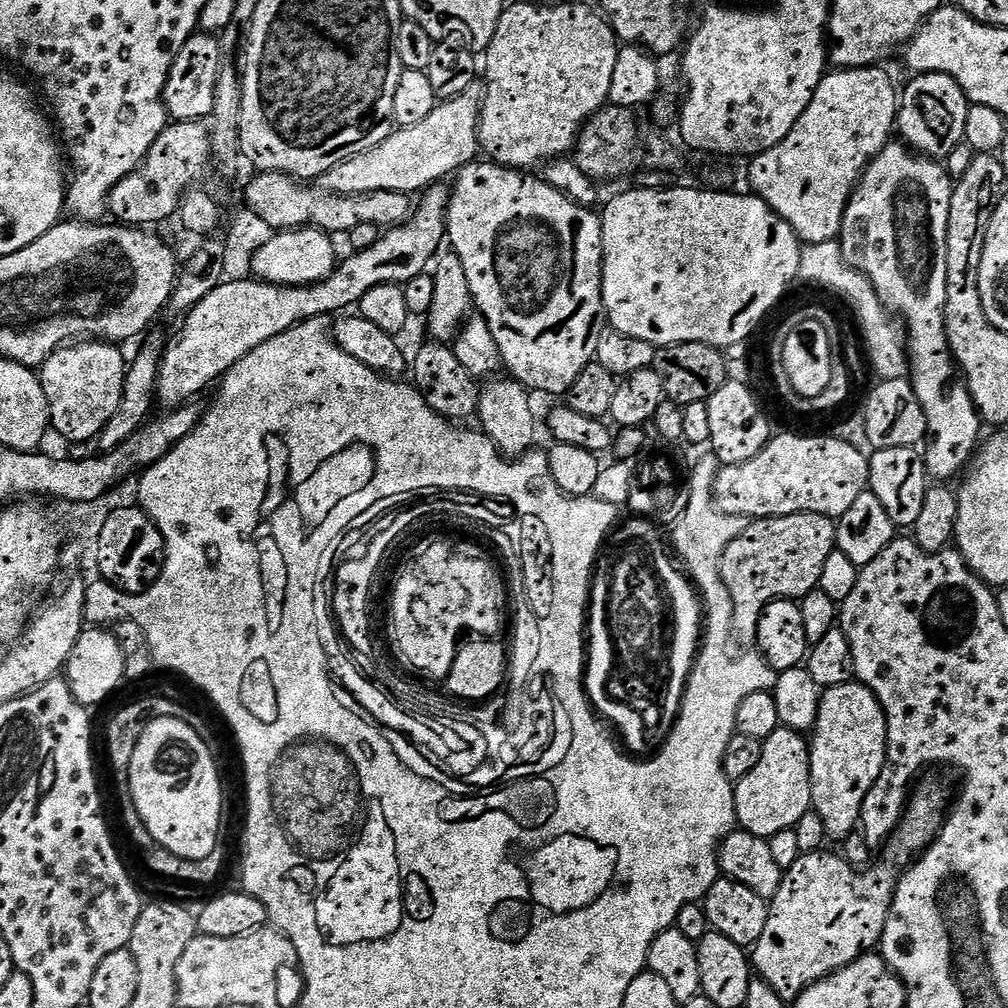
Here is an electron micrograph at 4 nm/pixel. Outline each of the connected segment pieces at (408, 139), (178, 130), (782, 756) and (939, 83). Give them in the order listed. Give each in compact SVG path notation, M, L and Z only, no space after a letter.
M479 83L471 84L466 90L462 90L457 96L451 96L449 100L440 100L418 126L397 127L384 141L362 154L354 154L354 158L346 158L338 162L330 170L326 170L318 178L319 187L325 192L332 192L336 196L355 196L366 192L406 192L420 194L441 183L445 178L459 173L466 164L473 163L478 156L480 142L480 105L484 102L484 88Z
M181 120L169 123L168 127L158 134L158 142L150 146L146 158L139 168L108 195L108 212L113 221L125 226L156 226L163 220L177 215L180 205L189 189L199 185L208 163L213 163L212 138L207 123L195 120Z
M783 726L776 728L774 734L770 734L762 741L762 758L758 758L758 766L754 766L754 770L750 770L746 778L735 781L736 818L739 827L745 832L765 838L795 829L796 823L812 808L811 765L809 741L794 728Z
M925 72L911 77L898 104L898 132L903 143L929 158L948 157L964 140L970 101L954 78L944 72Z

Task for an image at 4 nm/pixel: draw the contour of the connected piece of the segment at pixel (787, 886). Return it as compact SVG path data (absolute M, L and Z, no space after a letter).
M928 780L925 784L919 784L915 785L911 793L900 824L887 841L884 864L876 862L867 870L861 870L848 864L843 855L831 856L825 850L817 850L801 854L794 866L790 866L783 873L778 890L771 897L768 906L766 930L762 930L762 938L758 938L758 942L751 949L750 963L765 983L785 1002L795 1002L811 984L833 976L838 970L842 970L859 956L871 953L879 945L886 918L890 914L892 899L896 897L896 868L907 869L917 854L923 853L925 848L936 841L950 808L948 792L938 781Z

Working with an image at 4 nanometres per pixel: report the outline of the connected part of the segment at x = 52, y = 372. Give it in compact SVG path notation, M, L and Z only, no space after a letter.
M72 342L56 349L39 369L51 416L51 427L68 440L92 440L120 408L124 393L126 363L119 347L112 342Z

